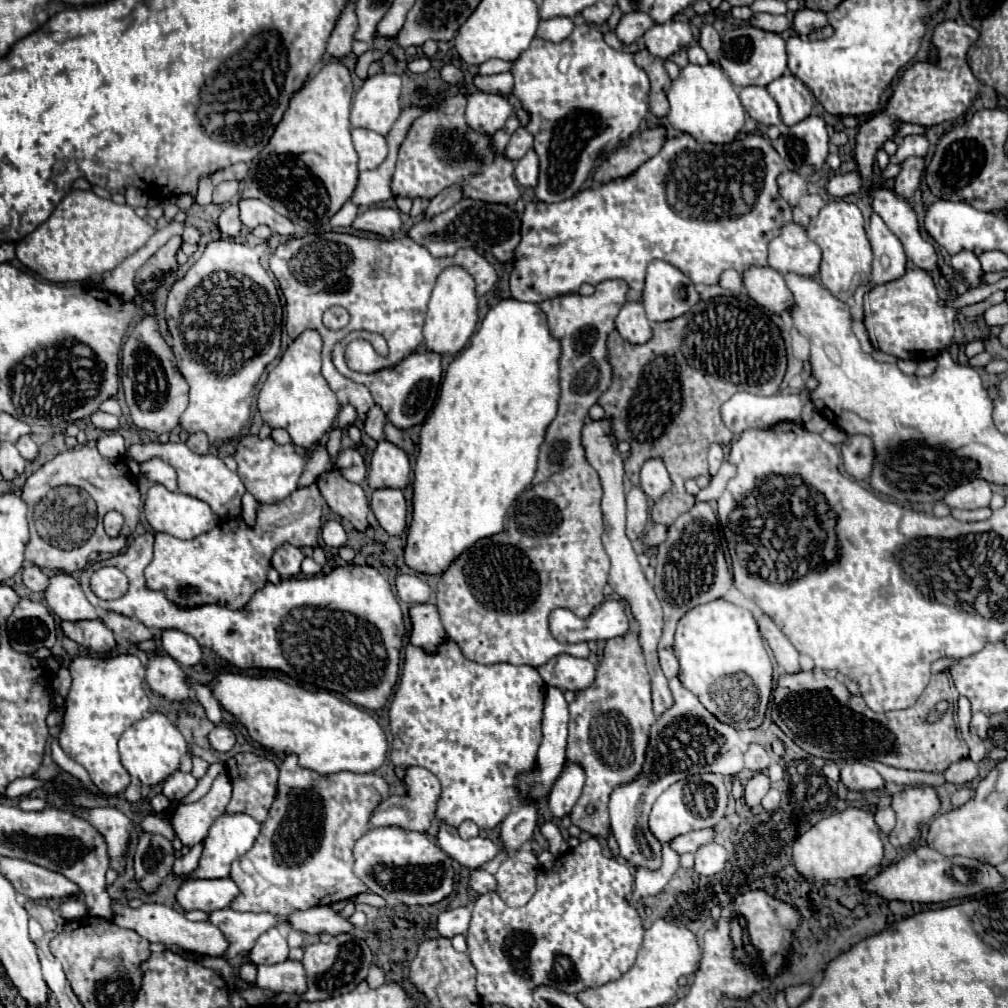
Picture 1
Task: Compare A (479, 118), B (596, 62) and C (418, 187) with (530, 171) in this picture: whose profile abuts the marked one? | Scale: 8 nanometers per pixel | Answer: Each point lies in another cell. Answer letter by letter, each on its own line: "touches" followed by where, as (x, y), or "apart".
A: apart
B: touches (539, 167)
C: touches (515, 178)

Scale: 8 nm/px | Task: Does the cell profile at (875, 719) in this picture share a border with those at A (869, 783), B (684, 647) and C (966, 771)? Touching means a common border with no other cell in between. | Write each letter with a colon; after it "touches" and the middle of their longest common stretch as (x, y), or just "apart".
A: touches (851, 760)
B: touches (770, 698)
C: touches (952, 762)

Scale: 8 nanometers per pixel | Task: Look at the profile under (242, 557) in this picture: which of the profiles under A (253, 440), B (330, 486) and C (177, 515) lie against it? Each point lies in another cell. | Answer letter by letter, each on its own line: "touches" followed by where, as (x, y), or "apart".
A: touches (280, 500)
B: touches (320, 494)
C: touches (187, 539)

